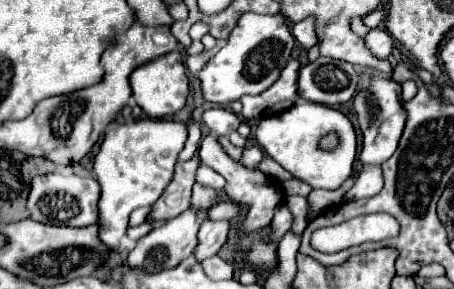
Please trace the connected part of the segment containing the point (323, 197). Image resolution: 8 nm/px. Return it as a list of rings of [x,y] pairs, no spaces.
[[[354,177],[348,178],[337,190],[315,189],[308,195],[308,215],[317,216],[333,206],[338,206],[344,194],[353,186]]]

